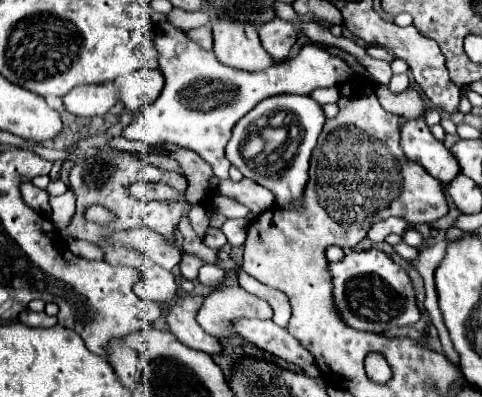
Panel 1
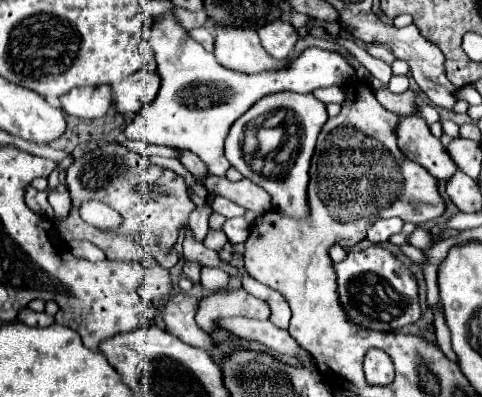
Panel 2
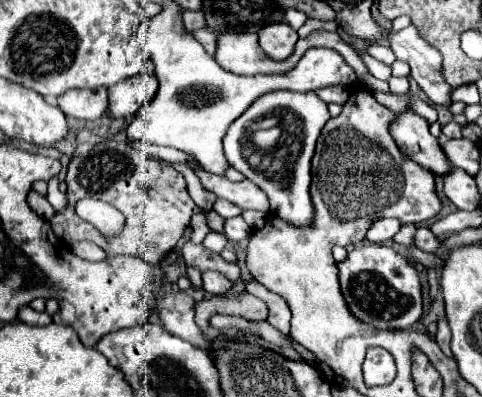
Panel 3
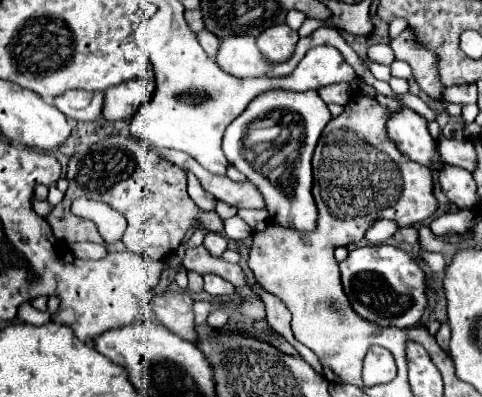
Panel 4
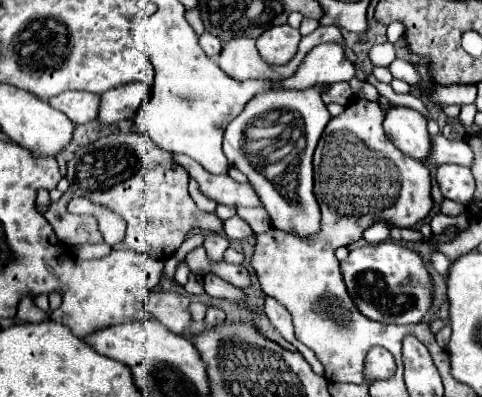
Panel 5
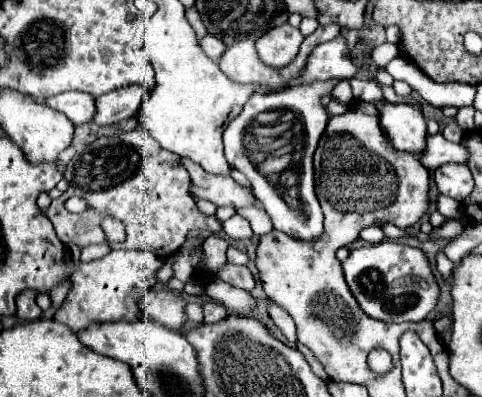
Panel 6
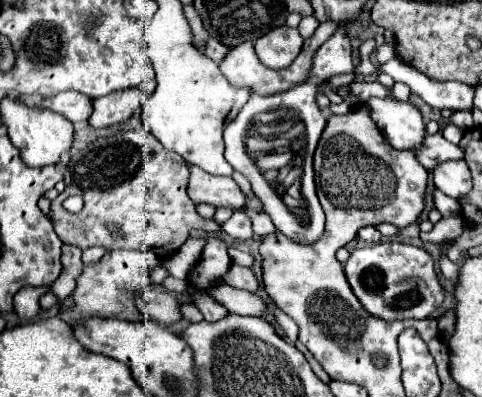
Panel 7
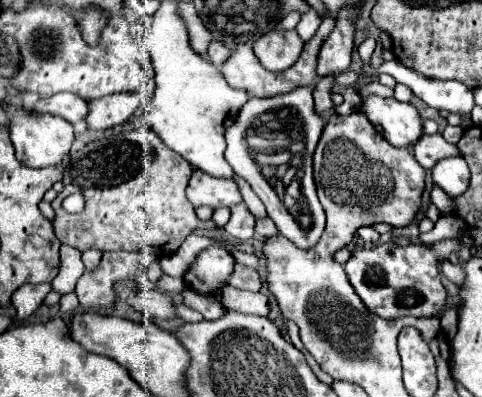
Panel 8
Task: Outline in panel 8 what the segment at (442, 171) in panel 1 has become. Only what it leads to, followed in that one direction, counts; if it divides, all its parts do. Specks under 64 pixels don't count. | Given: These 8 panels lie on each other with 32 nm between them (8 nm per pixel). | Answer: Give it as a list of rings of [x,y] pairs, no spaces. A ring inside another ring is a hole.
[[[368,96],[362,100],[360,112],[368,114],[372,126],[394,146],[406,148],[422,136],[422,120],[418,110],[396,98]]]

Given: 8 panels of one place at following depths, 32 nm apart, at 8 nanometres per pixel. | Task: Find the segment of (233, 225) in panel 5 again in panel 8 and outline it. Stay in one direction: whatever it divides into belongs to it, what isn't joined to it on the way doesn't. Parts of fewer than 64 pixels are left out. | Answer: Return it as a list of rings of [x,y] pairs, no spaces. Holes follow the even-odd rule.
[[[245,202],[231,207],[231,217],[226,224],[226,232],[248,240],[254,236],[254,216],[252,216]]]

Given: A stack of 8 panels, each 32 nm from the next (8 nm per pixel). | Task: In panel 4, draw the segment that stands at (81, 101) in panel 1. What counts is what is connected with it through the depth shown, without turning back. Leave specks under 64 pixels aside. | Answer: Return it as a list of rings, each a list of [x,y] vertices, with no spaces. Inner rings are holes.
[[[68,90],[54,98],[54,106],[76,122],[90,122],[100,118],[102,98],[104,98],[102,92]]]

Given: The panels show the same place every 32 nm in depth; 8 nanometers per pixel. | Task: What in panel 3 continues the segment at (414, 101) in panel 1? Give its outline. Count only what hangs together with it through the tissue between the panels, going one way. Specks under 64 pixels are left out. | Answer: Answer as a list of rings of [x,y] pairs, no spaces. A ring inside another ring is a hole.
[[[376,92],[374,96],[376,96],[376,100],[378,100],[382,106],[386,106],[388,110],[392,110],[394,114],[400,114],[400,110],[408,110],[408,94],[396,96],[396,94]]]

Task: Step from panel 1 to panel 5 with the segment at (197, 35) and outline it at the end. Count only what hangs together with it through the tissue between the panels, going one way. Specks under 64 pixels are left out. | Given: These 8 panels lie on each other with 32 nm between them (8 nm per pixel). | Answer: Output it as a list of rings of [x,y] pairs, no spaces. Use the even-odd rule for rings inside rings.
[[[204,32],[202,36],[200,36],[200,46],[202,46],[202,50],[212,58],[212,60],[216,60],[218,56],[220,56],[220,48],[222,48],[222,42],[216,38],[216,36],[212,36],[212,34],[208,34],[208,32]]]

